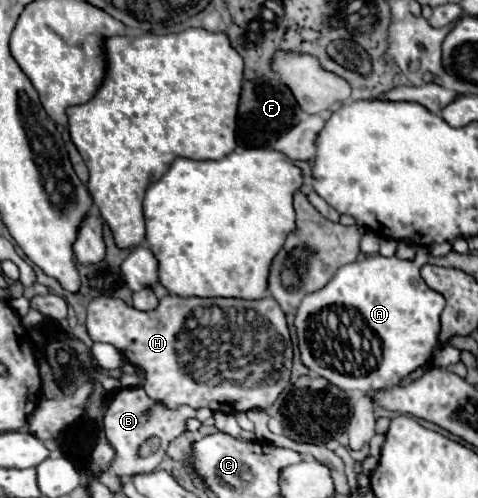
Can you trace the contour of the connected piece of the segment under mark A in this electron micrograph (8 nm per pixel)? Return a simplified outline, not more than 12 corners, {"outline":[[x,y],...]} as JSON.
{"outline":[[380,254],[340,266],[300,302],[358,310],[358,378],[310,350],[340,390],[384,390],[430,366],[444,298],[420,262]]}

